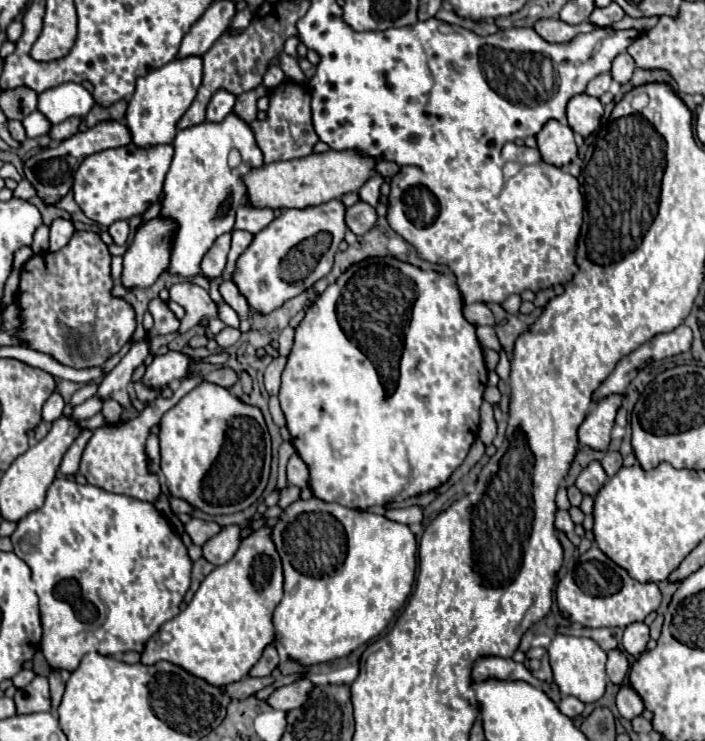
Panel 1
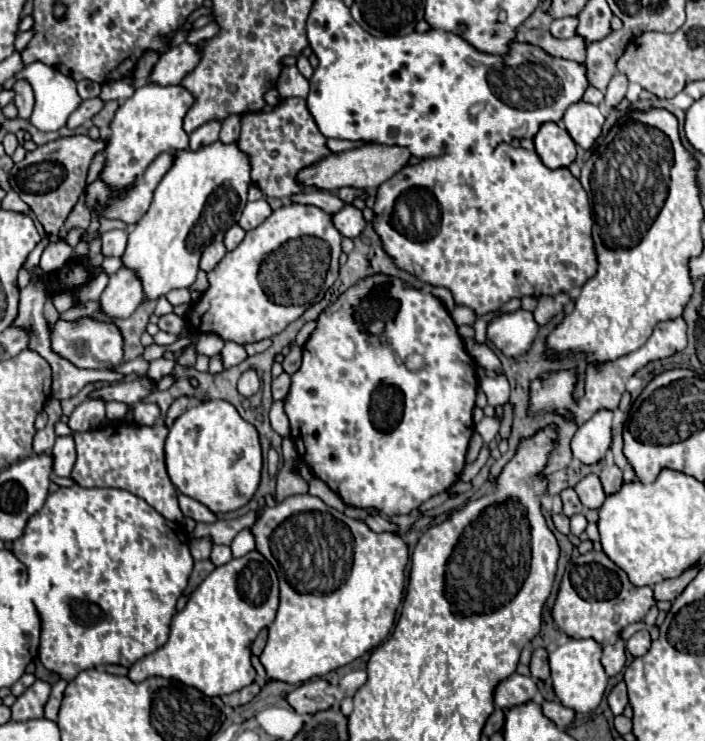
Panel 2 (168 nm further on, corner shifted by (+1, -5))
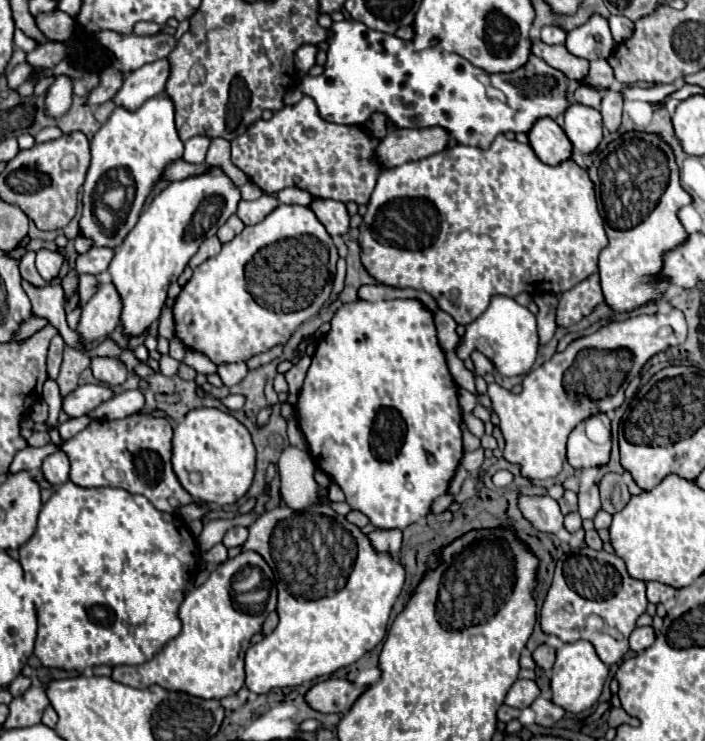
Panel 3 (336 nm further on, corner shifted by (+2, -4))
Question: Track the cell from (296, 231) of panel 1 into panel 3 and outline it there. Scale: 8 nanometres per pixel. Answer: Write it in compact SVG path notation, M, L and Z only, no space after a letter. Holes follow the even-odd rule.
M279 205L261 223L245 227L241 235L225 243L221 253L193 269L191 281L181 289L173 305L175 335L195 351L205 353L213 363L247 361L273 345L283 345L291 333L317 315L333 291L337 247L317 215L303 205Z

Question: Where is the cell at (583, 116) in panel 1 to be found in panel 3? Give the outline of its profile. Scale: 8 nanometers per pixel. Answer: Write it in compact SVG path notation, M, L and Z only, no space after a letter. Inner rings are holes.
M571 103L565 111L565 125L563 125L569 141L581 153L593 153L601 143L601 113L593 107Z

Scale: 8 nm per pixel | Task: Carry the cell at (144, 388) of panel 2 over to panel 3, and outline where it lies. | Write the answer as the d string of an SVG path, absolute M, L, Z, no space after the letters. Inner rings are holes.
M79 385L73 393L69 393L63 399L63 411L69 417L85 415L111 397L113 397L113 391L105 385Z

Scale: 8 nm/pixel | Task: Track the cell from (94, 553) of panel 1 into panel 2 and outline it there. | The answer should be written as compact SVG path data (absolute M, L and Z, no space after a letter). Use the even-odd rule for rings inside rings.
M74 484L70 488L60 488L54 494L48 494L44 508L28 520L24 536L14 542L12 552L26 566L28 584L30 584L32 592L38 596L38 600L32 600L40 614L40 620L42 620L38 658L48 670L60 674L64 680L74 680L78 676L78 672L82 672L86 668L98 668L104 664L120 664L120 666L130 668L136 660L148 656L150 652L154 652L162 644L166 644L170 622L172 622L172 616L176 614L176 600L184 592L184 588L188 584L188 576L192 572L192 556L188 550L188 536L184 534L182 524L166 520L150 504L146 504L146 500L134 496L128 490L120 490L120 488L82 488L82 486Z

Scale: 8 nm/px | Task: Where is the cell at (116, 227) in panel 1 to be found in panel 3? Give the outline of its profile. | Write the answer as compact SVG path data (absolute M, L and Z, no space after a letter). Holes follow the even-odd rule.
M93 247L87 253L83 253L83 255L77 257L75 269L77 269L79 275L81 273L99 275L99 273L103 273L109 267L113 255L115 255L115 251L111 247Z

